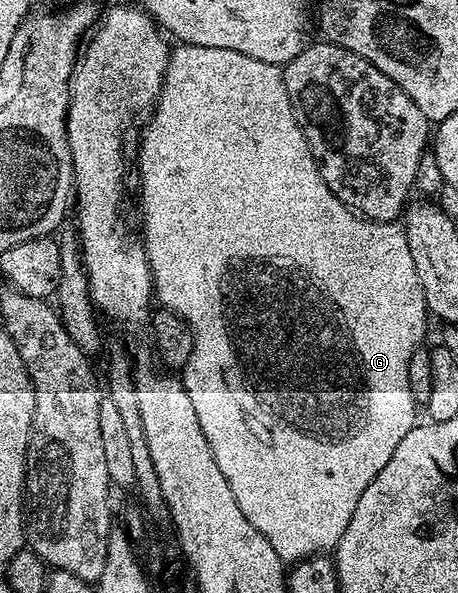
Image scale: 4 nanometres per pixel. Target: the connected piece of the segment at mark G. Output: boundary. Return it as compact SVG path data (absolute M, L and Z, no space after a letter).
M192 46L178 47L175 52L175 72L177 68L177 84L167 82L161 88L161 96L157 100L157 106L153 109L144 125L145 133L141 136L141 212L145 215L145 236L143 232L143 243L145 246L145 257L149 259L149 269L153 275L153 295L160 307L179 314L189 323L189 329L193 335L193 353L187 358L183 369L183 383L191 403L195 406L195 414L199 417L199 426L203 426L203 434L211 446L211 454L215 454L215 462L219 462L219 470L223 470L223 478L227 478L227 486L231 486L231 494L235 494L235 502L239 502L239 510L243 510L243 518L271 542L275 554L286 565L292 566L310 556L329 554L336 549L339 538L343 538L343 530L351 522L351 514L355 514L355 506L359 506L359 498L363 490L375 482L375 474L391 462L391 454L395 454L395 446L407 438L407 434L418 423L417 412L419 405L413 401L411 386L407 382L407 362L411 362L411 354L415 354L417 348L422 347L425 336L425 316L427 309L423 290L419 286L419 278L413 275L413 263L411 262L411 246L407 242L407 234L400 223L390 222L384 224L378 220L366 220L360 214L354 214L345 205L331 194L331 190L323 182L321 171L317 169L317 159L309 148L307 138L299 126L299 122L293 113L291 98L285 89L285 77L282 69L275 64L259 62L259 58L247 58L247 54L239 54L239 50L223 50L222 48L195 48Z

